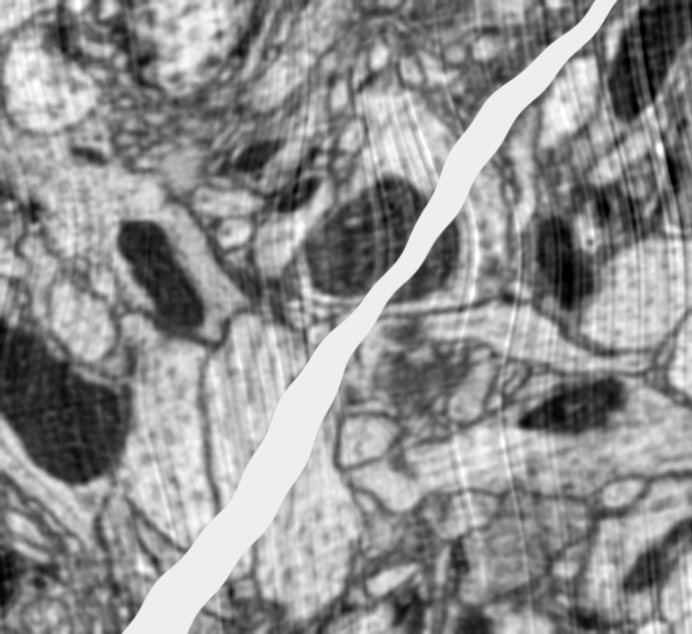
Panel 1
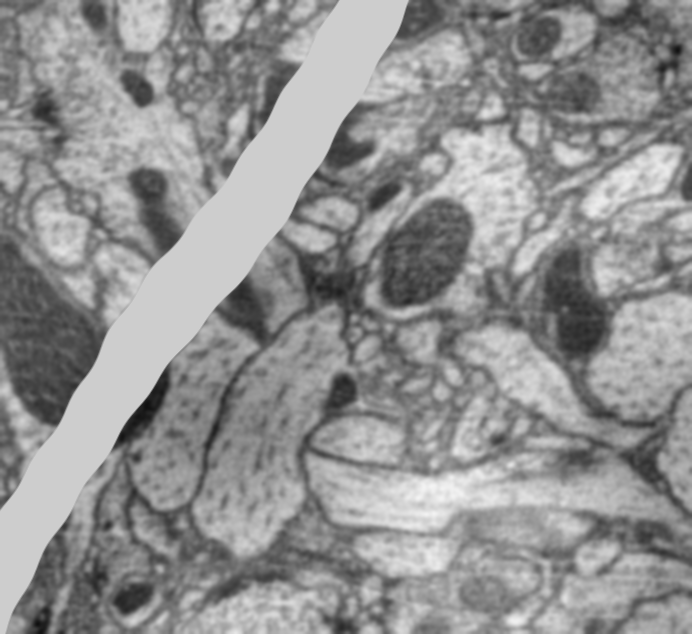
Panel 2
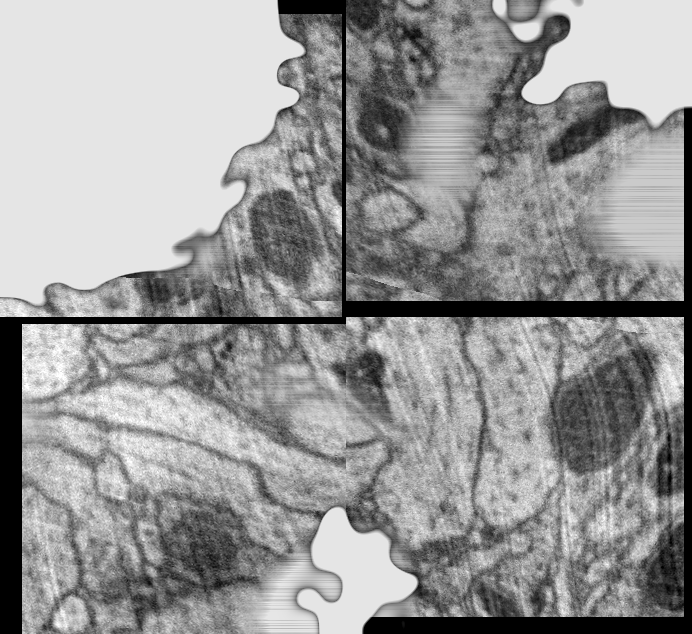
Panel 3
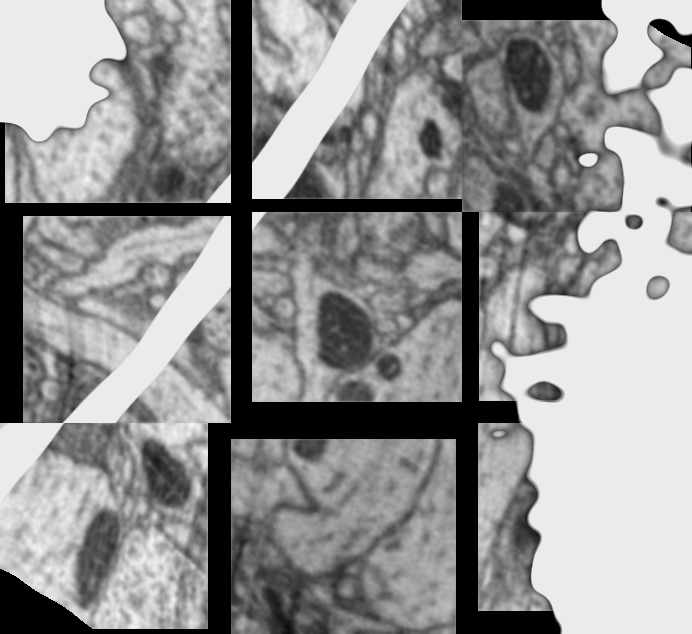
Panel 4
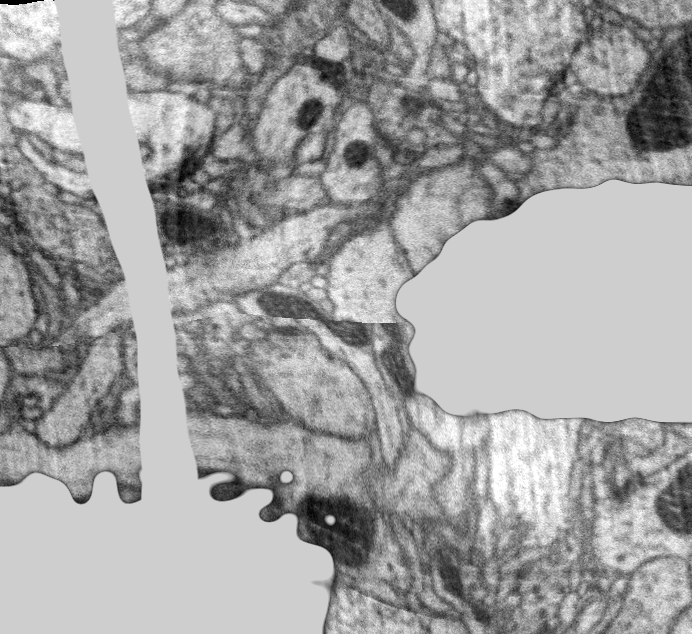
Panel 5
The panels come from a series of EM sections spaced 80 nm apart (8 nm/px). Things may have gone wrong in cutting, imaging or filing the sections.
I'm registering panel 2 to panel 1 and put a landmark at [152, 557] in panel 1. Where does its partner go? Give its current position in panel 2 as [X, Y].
[128, 520]

